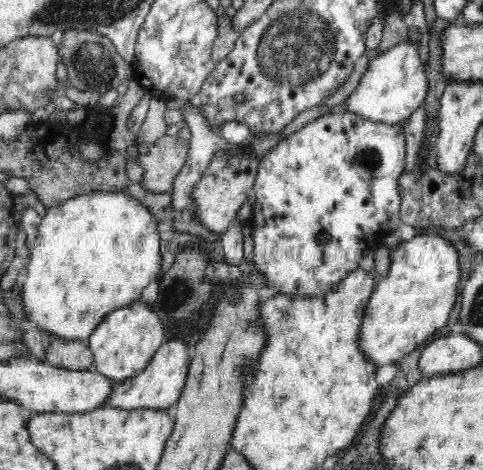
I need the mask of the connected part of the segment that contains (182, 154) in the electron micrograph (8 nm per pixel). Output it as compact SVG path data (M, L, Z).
M162 135L148 149L147 154L141 154L136 148L131 153L140 157L138 164L144 169L144 190L151 193L166 193L172 189L173 183L184 169L191 149L189 138Z

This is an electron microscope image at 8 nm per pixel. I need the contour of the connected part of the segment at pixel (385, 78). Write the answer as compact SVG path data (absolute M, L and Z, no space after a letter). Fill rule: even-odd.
M404 41L378 53L368 62L358 86L346 98L347 110L354 111L374 122L400 125L420 108L428 96L428 63L424 62L420 45Z

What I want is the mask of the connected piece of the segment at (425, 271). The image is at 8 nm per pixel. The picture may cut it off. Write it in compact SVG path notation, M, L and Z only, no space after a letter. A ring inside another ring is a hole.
M442 234L416 235L392 252L388 274L372 293L360 334L360 345L378 368L420 348L448 324L460 296L462 275L459 251Z

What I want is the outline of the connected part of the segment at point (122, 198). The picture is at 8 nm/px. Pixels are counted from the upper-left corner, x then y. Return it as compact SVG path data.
M88 192L88 194L74 196L74 198L58 203L57 206L48 209L38 228L38 235L36 236L34 248L30 252L30 260L27 264L27 276L22 285L22 300L27 311L27 316L29 317L29 322L36 324L36 327L46 329L60 337L88 341L90 333L102 322L106 314L138 302L144 287L160 278L162 256L160 256L160 234L158 226L158 218L150 212L150 208L144 202L140 202L140 200L134 200L128 192Z

